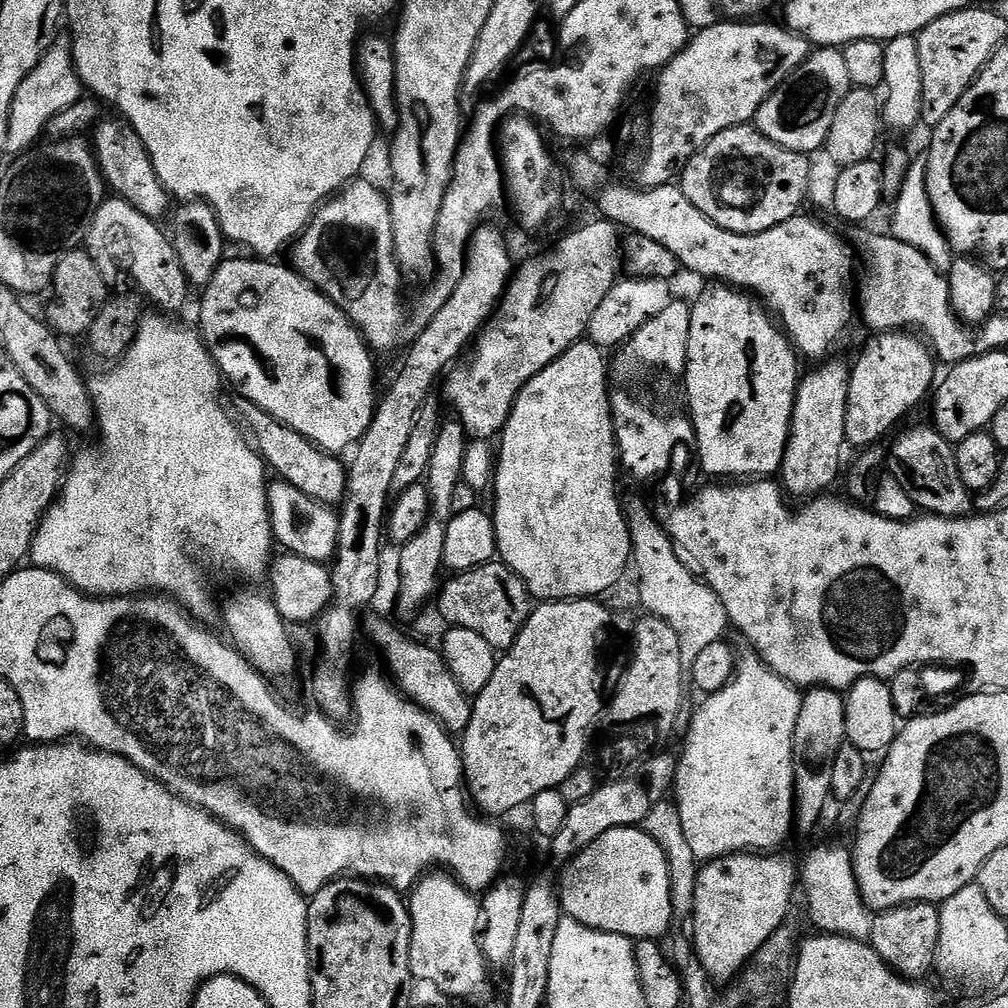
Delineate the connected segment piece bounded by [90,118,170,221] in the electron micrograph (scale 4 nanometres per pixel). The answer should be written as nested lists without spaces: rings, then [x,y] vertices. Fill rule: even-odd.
[[[101,119],[91,133],[90,143],[92,151],[96,154],[96,165],[100,167],[100,174],[104,177],[105,185],[111,191],[113,188],[116,191],[113,193],[119,199],[134,206],[142,215],[149,216],[151,220],[159,221],[160,216],[167,217],[170,212],[168,192],[165,191],[158,176],[154,174],[154,166],[150,162],[146,146],[142,146],[142,138],[138,138],[135,130],[123,119],[115,119]]]

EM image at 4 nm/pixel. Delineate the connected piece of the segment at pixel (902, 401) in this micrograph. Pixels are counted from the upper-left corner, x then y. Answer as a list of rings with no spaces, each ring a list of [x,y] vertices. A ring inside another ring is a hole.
[[[901,330],[881,332],[871,338],[873,340],[861,350],[856,365],[851,365],[848,378],[844,439],[849,445],[857,444],[860,450],[879,445],[876,443],[911,408],[923,402],[924,395],[926,400],[933,391],[938,369],[937,361],[919,335]]]

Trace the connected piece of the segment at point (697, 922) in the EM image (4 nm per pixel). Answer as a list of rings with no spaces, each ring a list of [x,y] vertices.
[[[738,852],[734,856],[719,856],[716,860],[709,860],[699,869],[697,874],[696,893],[694,894],[694,912],[690,919],[690,937],[695,945],[695,954],[703,973],[707,976],[709,981],[715,982],[715,980],[724,980],[723,982],[731,981],[733,978],[740,975],[744,971],[748,959],[750,959],[755,952],[766,943],[771,936],[783,928],[786,921],[789,919],[788,907],[792,904],[792,891],[797,891],[798,888],[798,868],[794,865],[784,862],[780,858],[774,858],[775,856],[769,856],[766,854],[753,854],[751,852]]]

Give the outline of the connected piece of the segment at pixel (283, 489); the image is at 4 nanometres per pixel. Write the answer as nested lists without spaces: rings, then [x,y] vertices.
[[[283,482],[269,483],[268,487],[268,517],[272,523],[272,535],[275,543],[280,544],[285,553],[310,558],[314,562],[327,565],[335,557],[339,515],[329,505],[319,504],[314,498],[302,494],[294,486]]]

